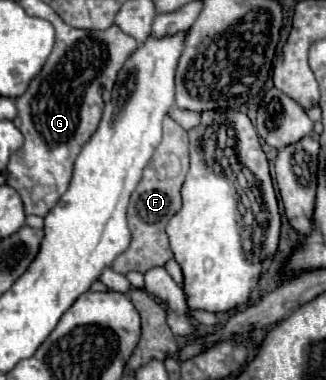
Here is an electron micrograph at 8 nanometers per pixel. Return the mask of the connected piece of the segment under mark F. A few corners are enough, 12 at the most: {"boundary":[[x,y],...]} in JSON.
{"boundary":[[164,119],[128,207],[132,243],[112,265],[146,273],[172,259],[166,225],[180,211],[188,131]]}

